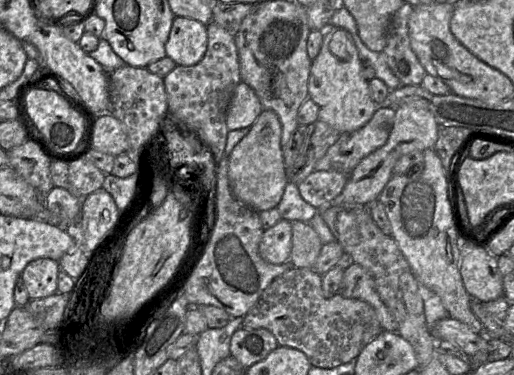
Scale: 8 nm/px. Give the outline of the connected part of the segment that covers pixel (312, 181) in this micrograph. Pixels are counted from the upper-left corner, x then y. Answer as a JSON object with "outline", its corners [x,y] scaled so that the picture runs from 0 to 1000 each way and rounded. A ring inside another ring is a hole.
{"outline":[[[611,456],[578,496],[588,531],[626,560],[642,552],[642,539],[663,517],[677,469],[656,456]]]}

